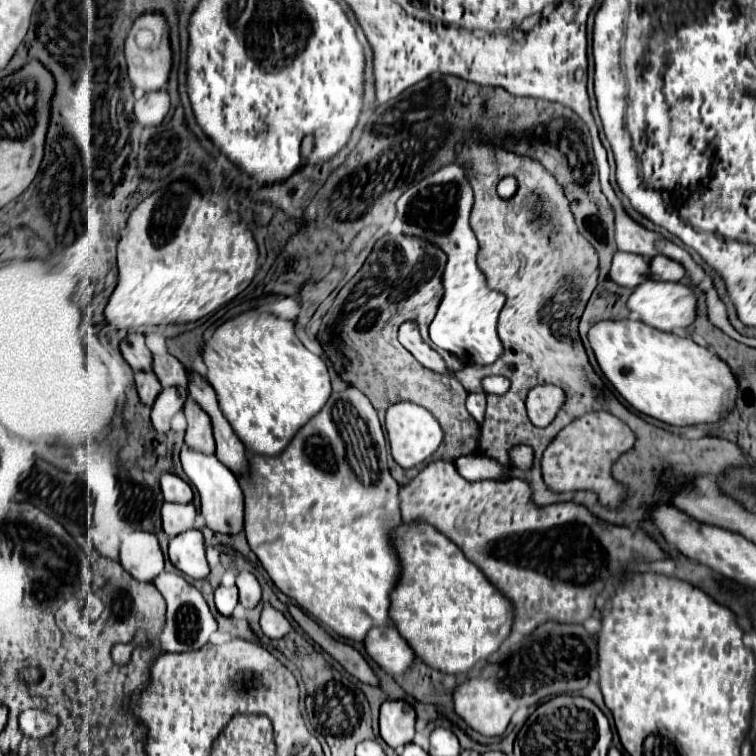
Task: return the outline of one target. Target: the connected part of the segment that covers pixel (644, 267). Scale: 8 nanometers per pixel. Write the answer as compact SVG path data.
M615 252L609 278L619 286L635 288L637 284L649 278L649 260L629 252Z

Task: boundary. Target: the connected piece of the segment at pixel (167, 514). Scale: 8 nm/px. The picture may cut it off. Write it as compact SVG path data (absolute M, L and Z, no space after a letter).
M165 502L161 506L161 520L163 520L163 530L169 538L191 530L195 522L195 506L189 504L177 504L177 502Z

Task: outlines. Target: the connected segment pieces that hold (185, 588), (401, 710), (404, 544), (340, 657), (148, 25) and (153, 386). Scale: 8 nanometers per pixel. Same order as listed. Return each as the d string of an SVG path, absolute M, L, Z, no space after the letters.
M161 572L153 580L153 584L157 586L157 590L163 594L167 602L167 620L159 634L161 648L165 652L187 652L187 650L197 650L203 644L207 644L209 636L217 630L217 622L213 614L209 612L209 606L205 598L201 596L201 592L193 584L189 584L183 576L171 574L171 572Z
M385 700L379 710L379 734L389 746L405 746L415 734L415 710L403 700Z
M417 522L401 526L397 550L403 572L391 596L391 618L399 634L427 666L445 674L469 672L509 638L513 604L465 558L457 544L433 526Z
M293 602L287 604L289 608L289 614L293 616L293 620L303 628L303 632L315 640L331 658L335 658L351 676L355 676L357 680L365 682L365 684L371 684L371 686L377 686L377 678L373 674L373 670L369 668L369 664L365 662L365 658L349 644L345 642L339 642L335 638L331 638L315 620L311 620L299 606L295 606Z
M143 14L135 20L125 42L125 60L129 68L129 80L135 92L157 92L165 86L171 70L171 46L169 26L161 14Z
M137 372L135 382L137 382L137 392L139 392L141 404L151 406L155 402L157 394L161 392L161 384L159 384L157 376L153 372Z

